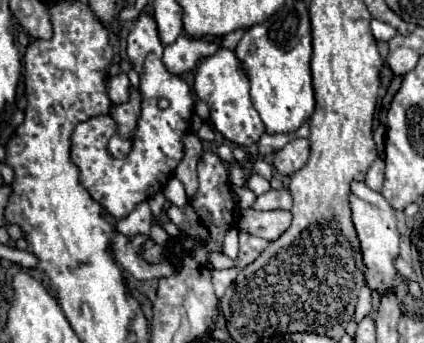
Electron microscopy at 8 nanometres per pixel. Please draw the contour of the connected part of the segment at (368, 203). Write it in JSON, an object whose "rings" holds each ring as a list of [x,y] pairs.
{"rings":[[[352,182],[350,186],[350,208],[352,208],[352,222],[360,240],[362,258],[364,258],[364,278],[370,290],[388,294],[388,290],[396,290],[402,282],[394,266],[394,258],[400,254],[400,232],[394,208],[384,200],[380,192],[370,190],[364,182]]]}

